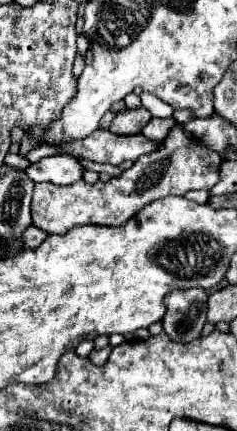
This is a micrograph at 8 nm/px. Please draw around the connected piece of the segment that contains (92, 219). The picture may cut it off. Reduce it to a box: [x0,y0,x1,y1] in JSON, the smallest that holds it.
[33,123,221,235]

